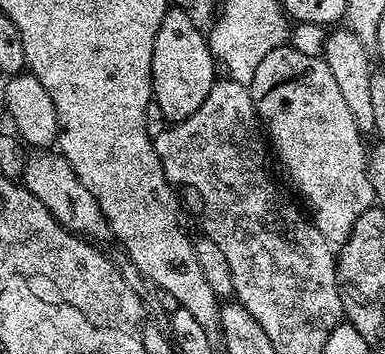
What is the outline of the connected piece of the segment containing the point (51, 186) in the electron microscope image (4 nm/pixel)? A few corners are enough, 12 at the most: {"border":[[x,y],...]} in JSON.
{"border":[[32,149],[21,180],[64,229],[111,233],[63,154]]}

